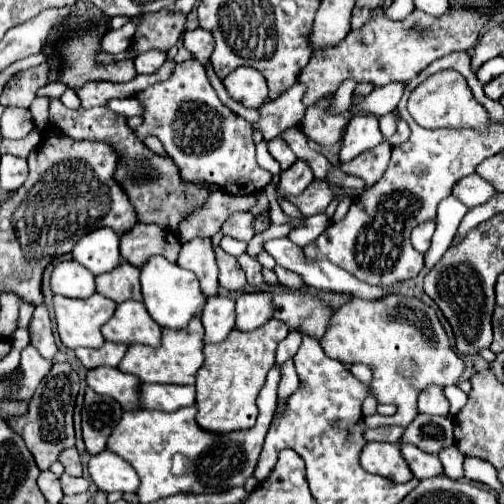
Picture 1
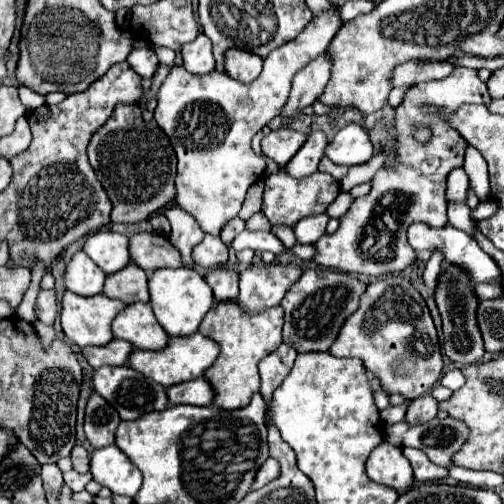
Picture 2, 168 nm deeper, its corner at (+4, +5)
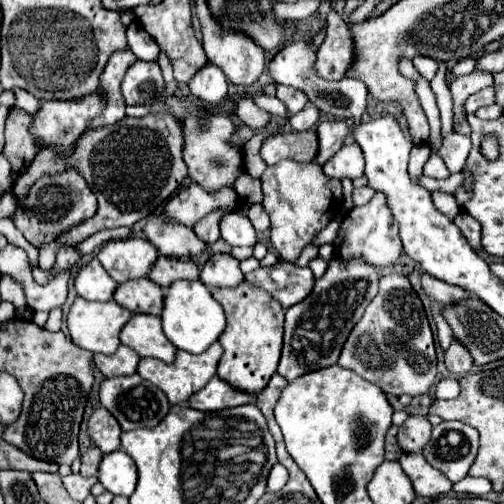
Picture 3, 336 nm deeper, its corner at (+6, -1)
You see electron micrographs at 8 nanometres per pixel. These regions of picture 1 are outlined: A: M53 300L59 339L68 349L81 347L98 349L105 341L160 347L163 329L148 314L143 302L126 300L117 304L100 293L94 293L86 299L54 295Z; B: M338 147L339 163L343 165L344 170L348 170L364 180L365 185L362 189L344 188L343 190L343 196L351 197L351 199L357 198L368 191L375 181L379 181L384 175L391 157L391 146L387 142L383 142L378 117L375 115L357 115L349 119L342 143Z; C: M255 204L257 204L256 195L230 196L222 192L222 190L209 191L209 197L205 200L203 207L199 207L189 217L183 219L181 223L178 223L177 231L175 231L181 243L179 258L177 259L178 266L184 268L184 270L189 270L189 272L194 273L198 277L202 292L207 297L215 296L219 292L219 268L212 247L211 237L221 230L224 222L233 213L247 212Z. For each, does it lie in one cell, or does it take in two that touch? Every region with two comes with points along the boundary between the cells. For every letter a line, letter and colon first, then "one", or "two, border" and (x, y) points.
A: two, border (117, 304), (111, 316), (100, 328), (105, 340)
B: two, border (382, 142), (367, 152), (361, 153), (352, 160), (342, 164)
C: two, border (210, 237), (204, 235), (192, 236), (181, 243)

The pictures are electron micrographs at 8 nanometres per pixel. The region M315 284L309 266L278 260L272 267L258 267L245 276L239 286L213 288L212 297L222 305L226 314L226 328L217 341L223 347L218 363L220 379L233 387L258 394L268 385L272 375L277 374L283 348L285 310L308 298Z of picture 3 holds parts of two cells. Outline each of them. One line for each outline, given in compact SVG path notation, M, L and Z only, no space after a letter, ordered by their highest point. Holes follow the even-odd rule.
M278 260L272 267L258 267L245 276L245 282L265 290L285 309L308 298L315 284L309 266Z
M245 281L236 287L213 288L211 294L222 305L227 322L217 339L223 347L218 377L237 389L258 394L268 385L272 375L277 374L283 348L285 309L265 290Z

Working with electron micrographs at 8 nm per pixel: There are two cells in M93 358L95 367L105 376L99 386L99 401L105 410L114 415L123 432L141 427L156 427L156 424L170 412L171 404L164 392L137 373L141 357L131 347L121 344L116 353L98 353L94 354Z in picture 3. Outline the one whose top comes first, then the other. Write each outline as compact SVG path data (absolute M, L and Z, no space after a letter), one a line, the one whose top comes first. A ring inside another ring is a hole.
M121 344L114 354L94 354L95 367L101 371L105 378L135 375L141 357L132 350Z
M137 372L135 375L104 378L99 387L99 401L102 407L114 415L123 432L141 427L156 427L170 412L171 404L164 392Z

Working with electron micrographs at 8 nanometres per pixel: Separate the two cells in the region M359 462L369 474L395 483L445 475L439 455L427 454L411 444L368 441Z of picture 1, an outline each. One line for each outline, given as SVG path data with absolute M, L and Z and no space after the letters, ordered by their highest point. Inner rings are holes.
M368 441L359 458L362 468L395 483L414 479L412 472L400 451L399 443Z
M400 444L400 451L408 463L413 477L418 481L445 475L439 455L427 454L411 444Z

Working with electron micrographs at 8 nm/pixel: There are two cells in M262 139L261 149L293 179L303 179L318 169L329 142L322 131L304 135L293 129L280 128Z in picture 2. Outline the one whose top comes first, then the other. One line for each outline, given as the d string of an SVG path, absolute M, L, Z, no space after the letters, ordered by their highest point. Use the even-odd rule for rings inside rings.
M280 128L271 131L262 139L261 149L267 158L273 159L279 167L285 167L305 143L307 135L293 129Z
M322 131L311 132L310 135L307 135L300 150L288 161L285 166L285 173L290 174L293 179L303 179L315 173L320 160L325 156L325 149L328 144L325 133Z

